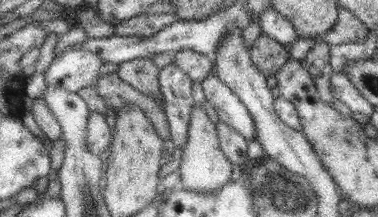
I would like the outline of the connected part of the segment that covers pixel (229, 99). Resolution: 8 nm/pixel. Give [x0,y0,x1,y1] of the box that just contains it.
[200,72,255,141]

